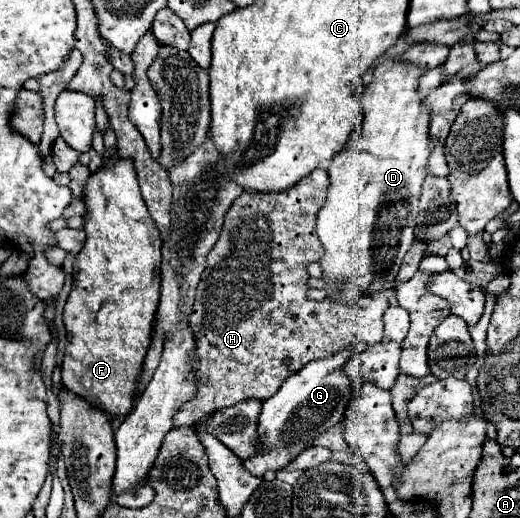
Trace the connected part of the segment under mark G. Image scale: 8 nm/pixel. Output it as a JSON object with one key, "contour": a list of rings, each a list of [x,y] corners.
{"contour":[[[347,348],[337,356],[329,356],[323,360],[313,360],[305,364],[301,370],[293,372],[285,384],[281,384],[279,392],[263,402],[263,410],[259,414],[257,436],[259,442],[265,442],[265,450],[253,454],[243,460],[243,466],[253,476],[265,476],[265,472],[283,470],[289,462],[297,458],[305,448],[311,448],[313,440],[329,430],[333,424],[343,420],[343,412],[349,406],[355,388],[353,380],[343,374],[345,360],[353,356],[353,350]]]}

